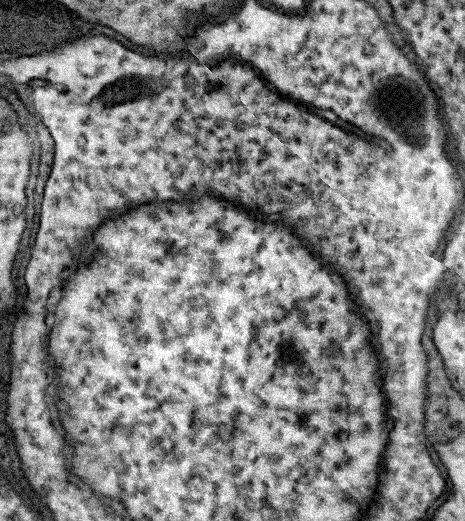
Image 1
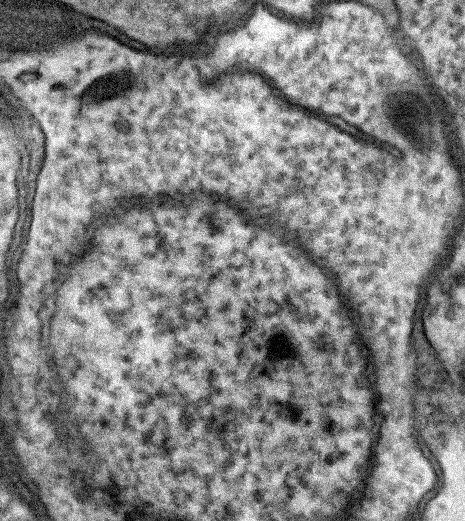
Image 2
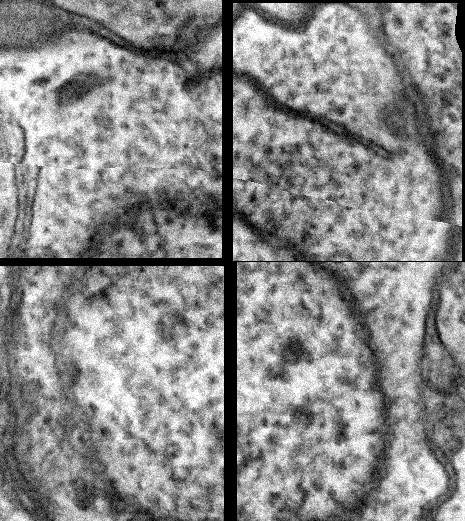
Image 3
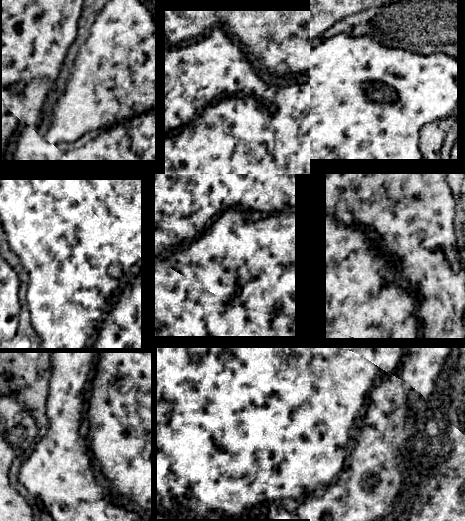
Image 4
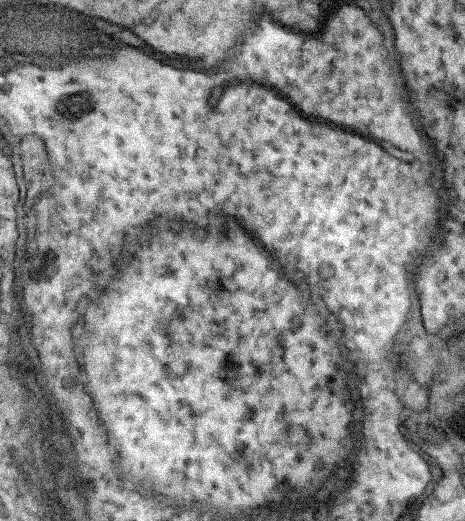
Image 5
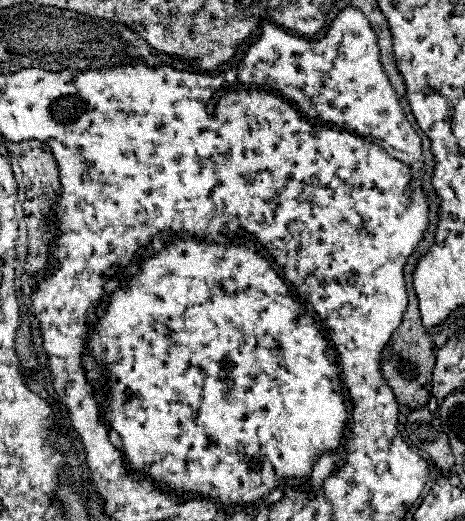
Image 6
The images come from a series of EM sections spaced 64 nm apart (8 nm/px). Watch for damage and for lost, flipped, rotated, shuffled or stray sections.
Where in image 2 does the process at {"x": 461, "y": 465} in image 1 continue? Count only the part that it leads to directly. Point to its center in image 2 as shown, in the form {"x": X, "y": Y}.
{"x": 458, "y": 514}

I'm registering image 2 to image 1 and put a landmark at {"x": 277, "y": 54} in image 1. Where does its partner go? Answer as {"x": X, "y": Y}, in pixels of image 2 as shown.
{"x": 285, "y": 60}

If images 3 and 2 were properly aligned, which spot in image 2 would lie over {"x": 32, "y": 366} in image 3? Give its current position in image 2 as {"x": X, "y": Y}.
{"x": 31, "y": 359}

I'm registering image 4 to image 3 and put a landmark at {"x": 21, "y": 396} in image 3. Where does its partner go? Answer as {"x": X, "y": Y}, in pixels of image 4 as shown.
{"x": 452, "y": 395}

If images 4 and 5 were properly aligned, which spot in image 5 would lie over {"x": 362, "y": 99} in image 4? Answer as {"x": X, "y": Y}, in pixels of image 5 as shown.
{"x": 102, "y": 108}

